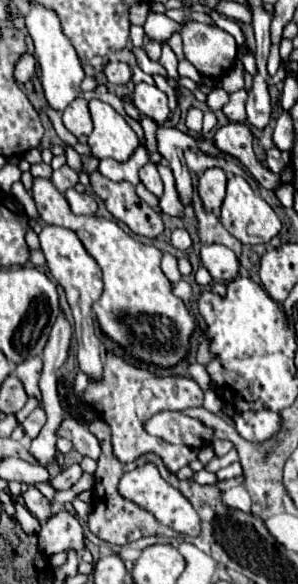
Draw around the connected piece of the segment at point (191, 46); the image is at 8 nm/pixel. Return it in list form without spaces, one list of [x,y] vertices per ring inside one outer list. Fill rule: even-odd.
[[[187,22],[181,30],[185,58],[201,76],[223,78],[237,58],[237,44],[231,34],[215,24]]]

